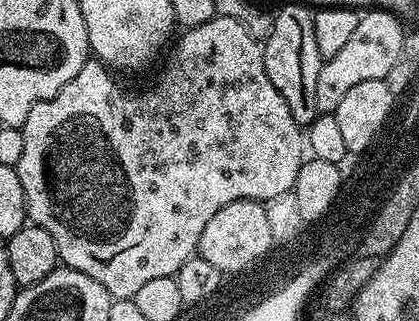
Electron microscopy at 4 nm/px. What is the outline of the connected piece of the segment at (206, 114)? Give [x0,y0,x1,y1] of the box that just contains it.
[16,16,304,299]

